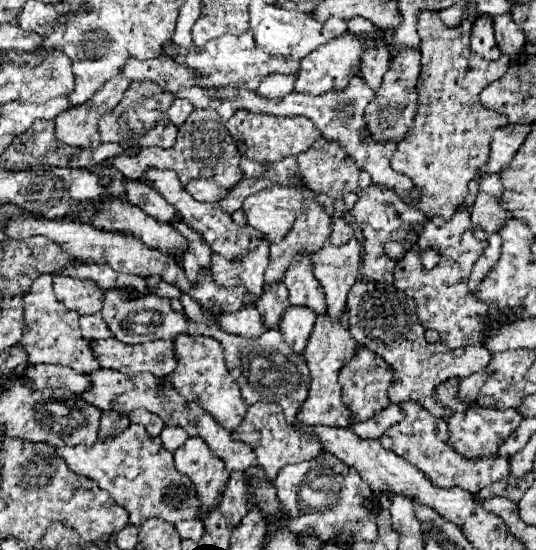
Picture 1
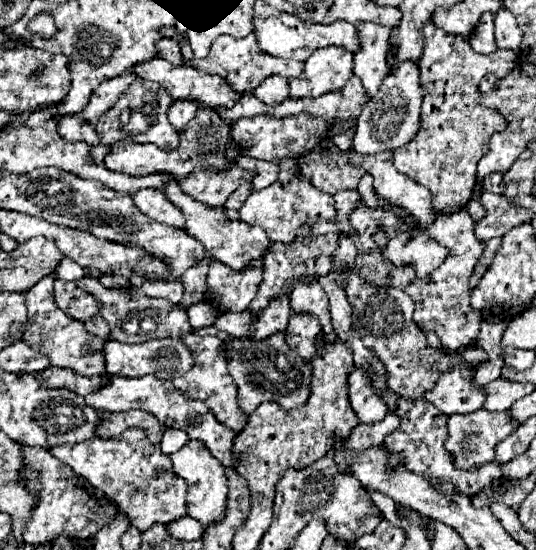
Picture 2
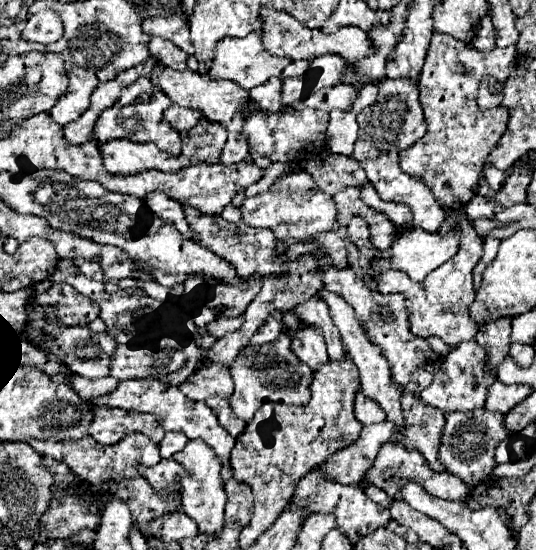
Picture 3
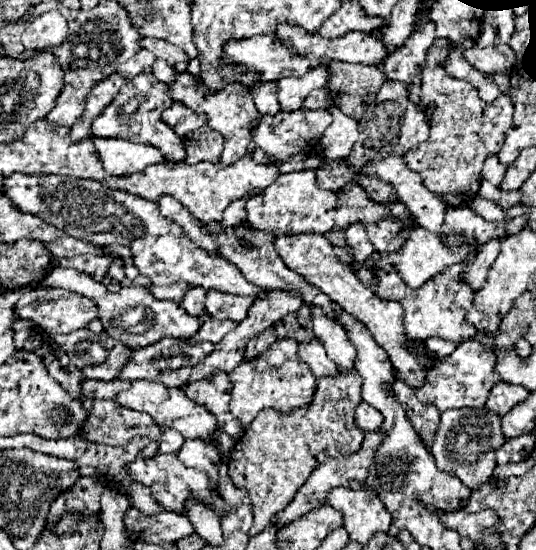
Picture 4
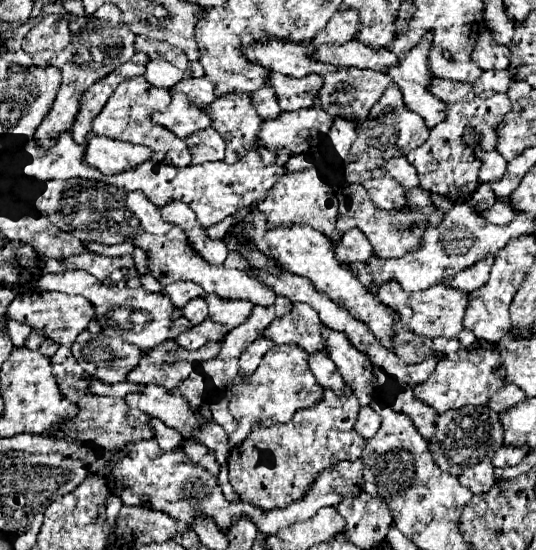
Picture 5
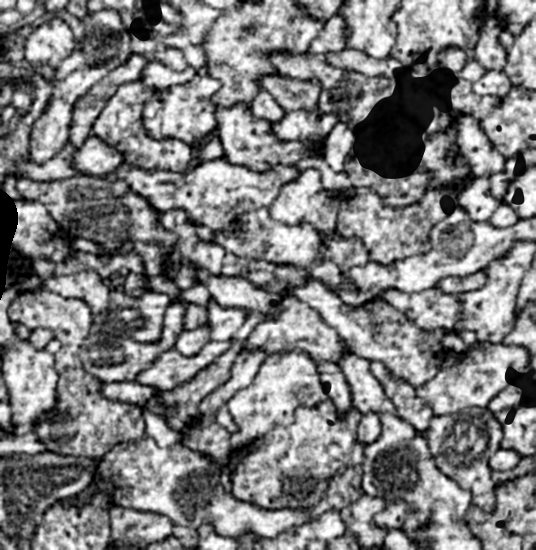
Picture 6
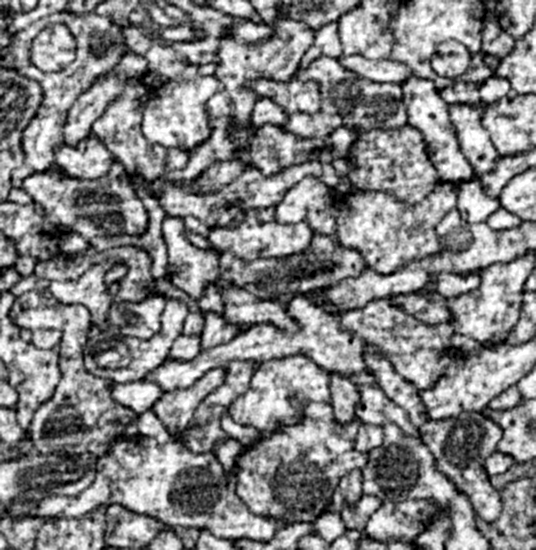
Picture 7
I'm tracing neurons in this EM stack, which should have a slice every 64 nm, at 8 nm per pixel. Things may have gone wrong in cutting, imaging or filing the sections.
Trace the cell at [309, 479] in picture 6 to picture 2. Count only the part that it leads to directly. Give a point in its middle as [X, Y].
[274, 440]

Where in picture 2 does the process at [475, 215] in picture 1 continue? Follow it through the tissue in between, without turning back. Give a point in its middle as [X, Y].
[500, 216]

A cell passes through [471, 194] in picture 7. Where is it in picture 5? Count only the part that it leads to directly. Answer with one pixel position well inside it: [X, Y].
[484, 196]

